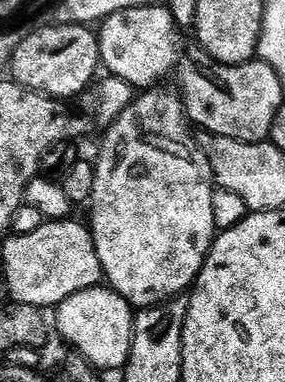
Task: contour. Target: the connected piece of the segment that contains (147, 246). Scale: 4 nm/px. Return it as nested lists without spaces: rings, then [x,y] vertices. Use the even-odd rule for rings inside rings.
[[[150,88],[138,93],[130,106],[104,131],[105,139],[101,142],[101,155],[95,158],[95,188],[91,205],[88,207],[90,210],[87,222],[93,231],[93,243],[95,252],[99,256],[104,281],[134,308],[160,306],[162,302],[171,302],[174,298],[182,297],[197,281],[209,250],[213,247],[213,240],[219,233],[215,228],[215,215],[211,213],[211,196],[215,189],[211,164],[206,154],[201,153],[194,135],[192,133],[189,135],[189,130],[191,131],[191,126],[187,121],[185,104],[180,97],[176,93],[168,94],[165,88]]]

